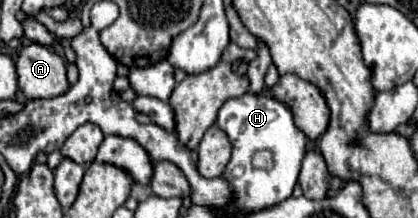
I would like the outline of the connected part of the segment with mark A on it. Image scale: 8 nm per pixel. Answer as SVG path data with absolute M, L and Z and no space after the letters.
M30 44L22 48L16 68L20 92L28 100L56 98L70 88L66 80L66 62L48 46Z

